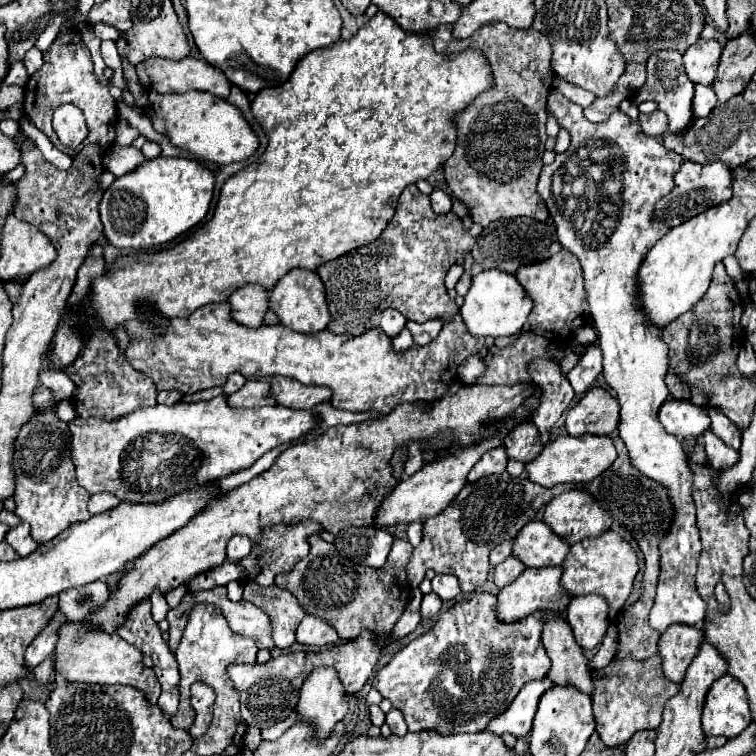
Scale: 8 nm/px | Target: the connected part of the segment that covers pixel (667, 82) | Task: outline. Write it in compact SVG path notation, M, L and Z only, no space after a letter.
M657 50L647 58L647 80L637 92L637 102L653 100L659 110L663 110L669 118L669 132L679 134L683 132L691 120L691 98L693 98L693 82L687 78L683 70L683 56L677 50Z

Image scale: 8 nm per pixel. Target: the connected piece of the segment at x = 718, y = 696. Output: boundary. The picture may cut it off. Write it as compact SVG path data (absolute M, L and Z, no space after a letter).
M725 674L715 680L707 692L703 706L705 736L733 738L751 724L747 692L733 676Z

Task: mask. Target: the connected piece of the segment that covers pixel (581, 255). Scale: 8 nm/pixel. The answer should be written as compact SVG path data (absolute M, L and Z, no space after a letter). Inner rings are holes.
M551 90L547 108L559 124L569 130L571 146L563 154L557 154L553 164L543 166L537 192L549 208L559 242L565 250L573 252L583 266L589 314L599 330L603 350L603 376L615 390L621 406L619 436L629 450L633 466L641 474L667 486L675 506L673 526L659 546L661 574L649 624L659 632L671 624L703 624L707 604L695 588L701 542L691 498L693 470L689 468L681 442L667 434L657 420L657 410L669 396L665 384L669 346L661 340L661 328L649 320L637 302L639 266L655 242L669 230L661 222L653 224L651 214L655 202L671 192L673 174L683 164L683 158L663 148L655 138L645 136L639 124L619 110L613 112L609 120L593 124L585 120L579 104L567 100L557 90ZM609 162L611 176L605 174Z

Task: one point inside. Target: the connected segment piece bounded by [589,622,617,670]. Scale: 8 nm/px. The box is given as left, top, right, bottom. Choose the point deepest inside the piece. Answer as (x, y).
(604, 655)

